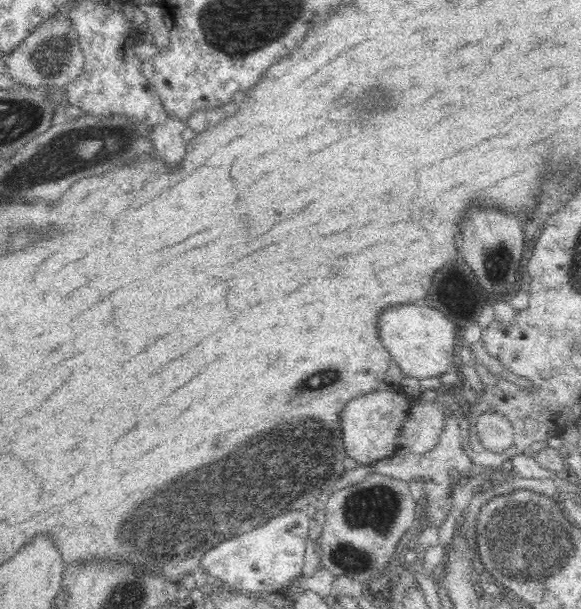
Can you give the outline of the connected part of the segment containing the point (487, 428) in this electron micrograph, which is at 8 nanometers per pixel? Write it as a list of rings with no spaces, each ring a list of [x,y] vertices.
[[[485,411],[479,415],[476,426],[480,440],[489,451],[503,453],[513,445],[513,428],[504,415]]]

